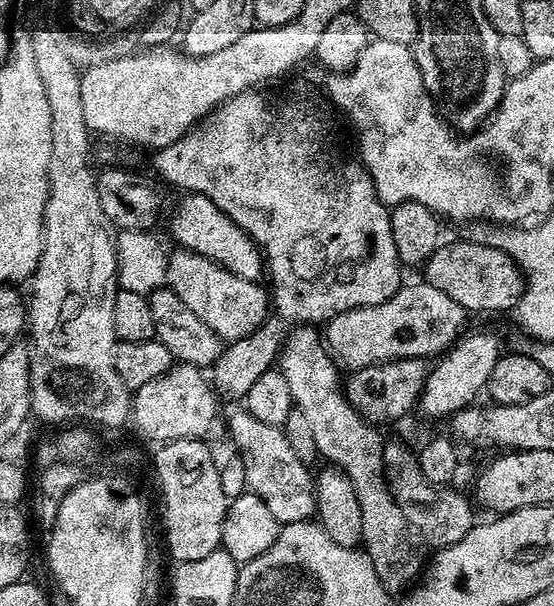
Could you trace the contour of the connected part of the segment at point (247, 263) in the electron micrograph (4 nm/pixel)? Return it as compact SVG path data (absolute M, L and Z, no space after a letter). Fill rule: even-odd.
M186 192L181 197L178 207L170 214L170 234L175 242L173 245L204 256L244 280L258 282L264 274L262 249L234 221L224 216L224 212L220 212L220 208L216 208L208 196Z

